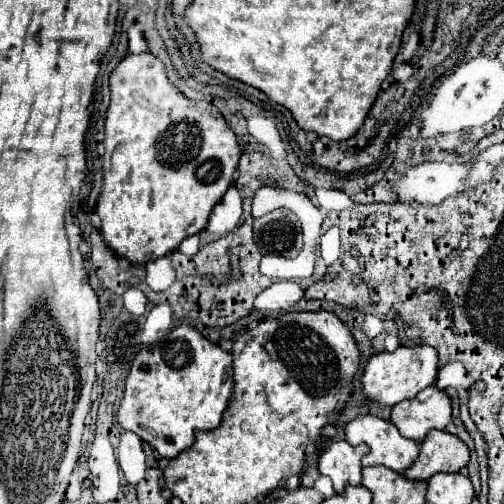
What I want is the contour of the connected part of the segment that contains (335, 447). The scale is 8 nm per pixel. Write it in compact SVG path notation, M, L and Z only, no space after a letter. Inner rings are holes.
M346 440L332 442L318 456L320 474L328 476L334 484L334 490L340 494L350 484L360 484L362 456L368 452L366 444L350 446Z

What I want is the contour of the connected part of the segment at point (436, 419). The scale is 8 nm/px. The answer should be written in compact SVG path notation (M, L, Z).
M428 386L416 398L396 404L392 422L404 438L422 442L430 430L446 430L452 422L450 398L436 386Z

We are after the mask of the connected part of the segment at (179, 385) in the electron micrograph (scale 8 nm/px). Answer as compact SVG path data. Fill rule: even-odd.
M178 324L170 334L166 334L152 348L142 348L126 378L124 398L118 408L118 424L124 430L134 432L140 440L148 442L162 458L176 458L180 452L192 446L196 430L214 430L222 422L222 414L228 408L232 396L232 356L224 352L218 344L206 340L194 326Z

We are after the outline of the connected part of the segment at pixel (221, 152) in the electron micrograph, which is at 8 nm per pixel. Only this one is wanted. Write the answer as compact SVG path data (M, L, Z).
M142 52L142 54L136 54L136 56L126 54L122 58L122 62L110 74L110 108L108 108L106 124L104 124L104 142L106 142L106 146L108 144L110 146L104 154L104 186L102 186L102 194L98 198L98 204L96 204L96 212L102 220L100 234L106 240L106 244L110 244L110 248L114 248L114 252L118 252L118 256L126 258L130 264L146 264L150 260L166 256L168 252L174 252L184 238L202 232L208 224L208 216L210 216L212 208L222 200L224 192L232 186L232 174L234 174L234 170L238 166L238 160L240 160L240 154L242 154L234 132L228 128L228 124L222 118L222 114L218 112L218 108L212 106L210 102L194 102L194 100L188 100L186 96L182 96L168 82L164 64L150 52Z

